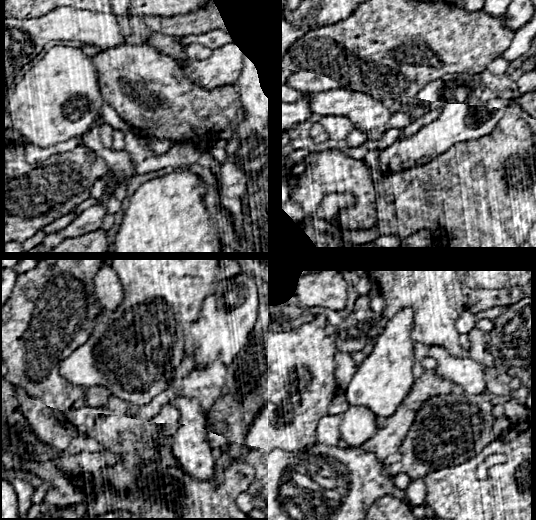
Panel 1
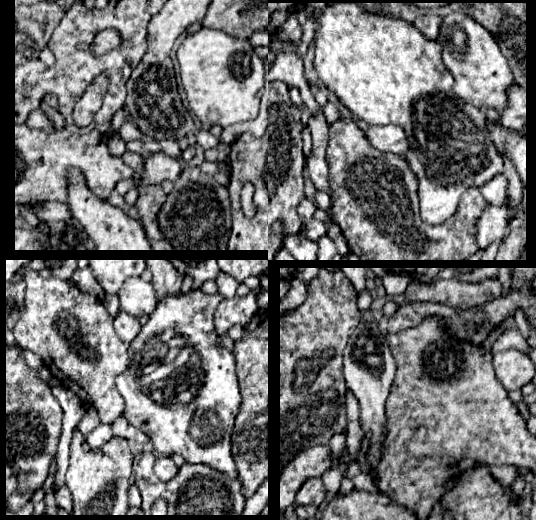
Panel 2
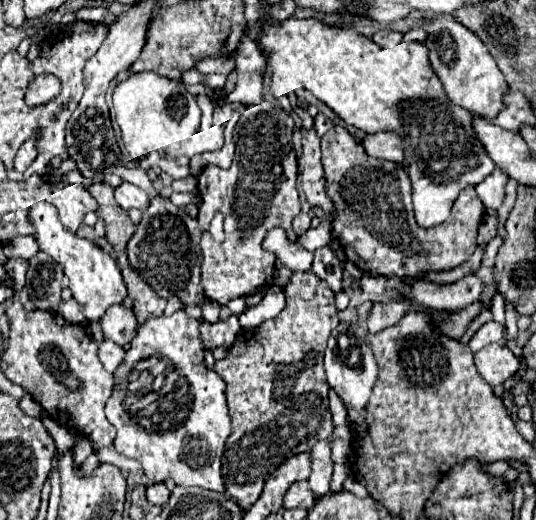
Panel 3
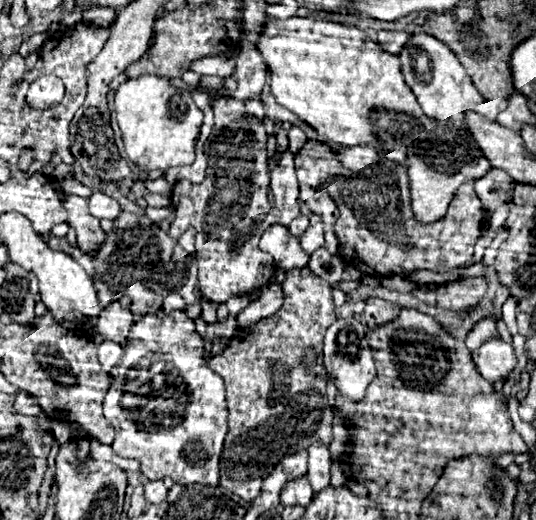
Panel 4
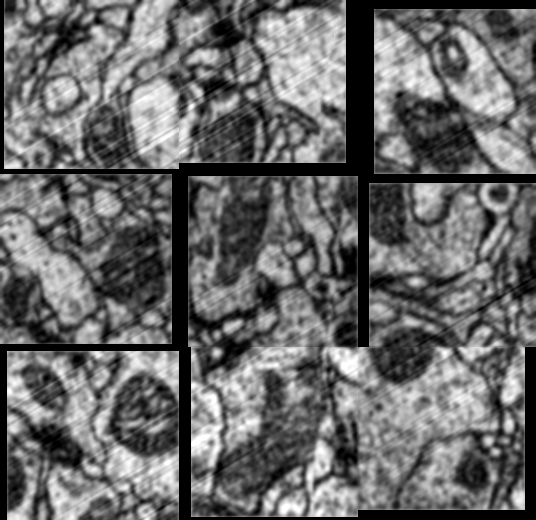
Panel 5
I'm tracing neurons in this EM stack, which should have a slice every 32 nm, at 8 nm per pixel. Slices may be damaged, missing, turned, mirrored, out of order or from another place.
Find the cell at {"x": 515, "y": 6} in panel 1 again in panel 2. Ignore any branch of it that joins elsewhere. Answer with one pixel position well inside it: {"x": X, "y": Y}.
{"x": 306, "y": 251}

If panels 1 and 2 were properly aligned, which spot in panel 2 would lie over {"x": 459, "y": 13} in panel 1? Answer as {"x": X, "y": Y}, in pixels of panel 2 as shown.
{"x": 298, "y": 309}

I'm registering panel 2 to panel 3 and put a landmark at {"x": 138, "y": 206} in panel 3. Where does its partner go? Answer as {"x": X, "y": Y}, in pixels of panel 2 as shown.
{"x": 168, "y": 174}

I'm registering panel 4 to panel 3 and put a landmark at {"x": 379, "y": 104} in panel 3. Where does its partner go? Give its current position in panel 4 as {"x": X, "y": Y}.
{"x": 353, "y": 117}

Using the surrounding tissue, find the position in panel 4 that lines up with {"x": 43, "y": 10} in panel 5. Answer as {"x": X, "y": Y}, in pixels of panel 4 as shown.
{"x": 30, "y": 10}

